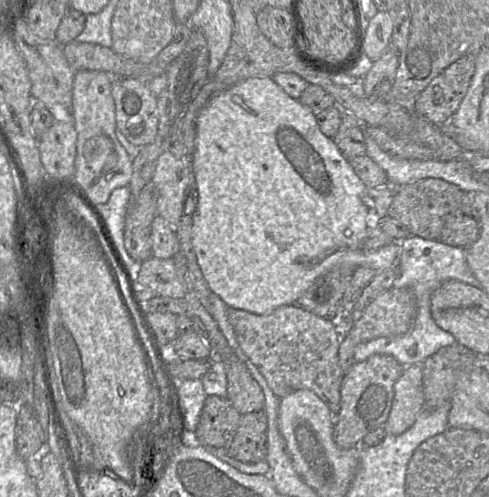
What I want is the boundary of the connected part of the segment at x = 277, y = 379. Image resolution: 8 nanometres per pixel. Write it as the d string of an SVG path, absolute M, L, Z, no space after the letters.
M298 304L280 306L266 315L228 307L227 315L240 347L264 376L268 386L278 398L283 398L297 390L311 390L328 406L333 416L338 414L340 390L346 373L343 373L338 364L338 351L342 337L336 324L337 316L320 317Z

